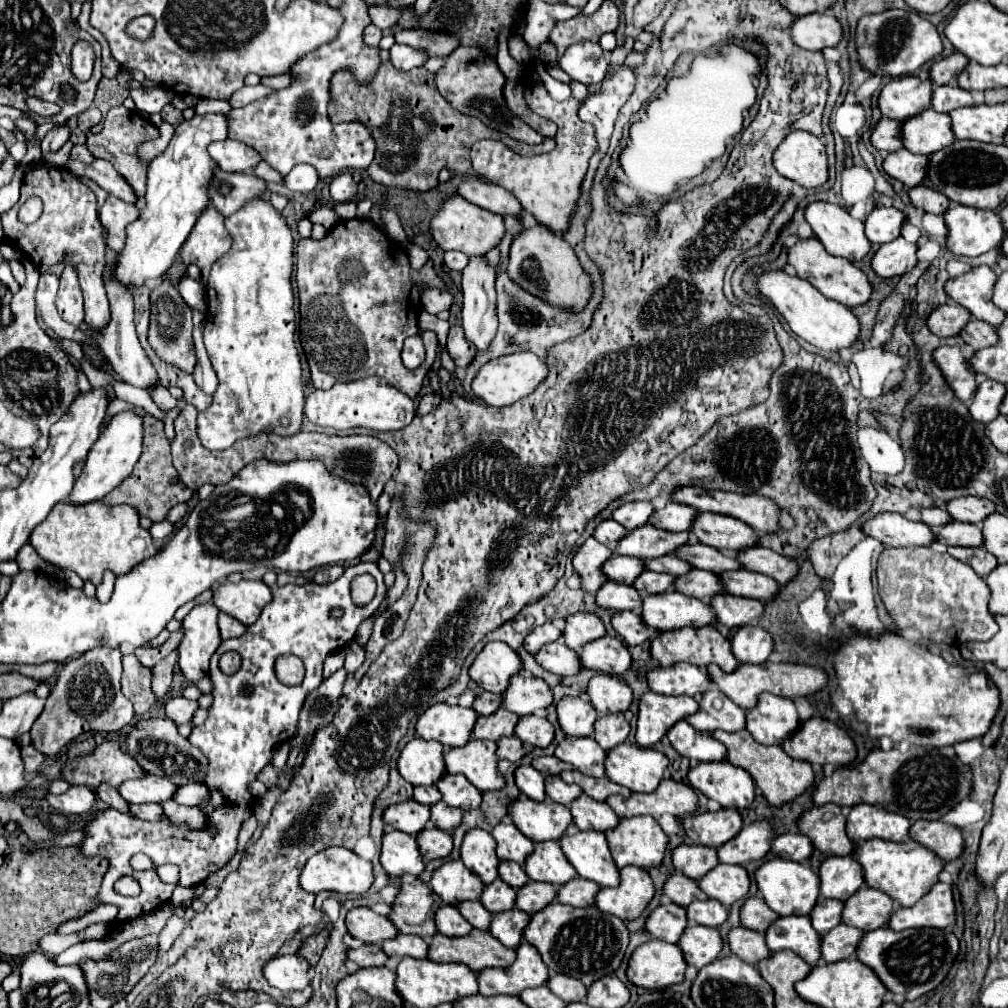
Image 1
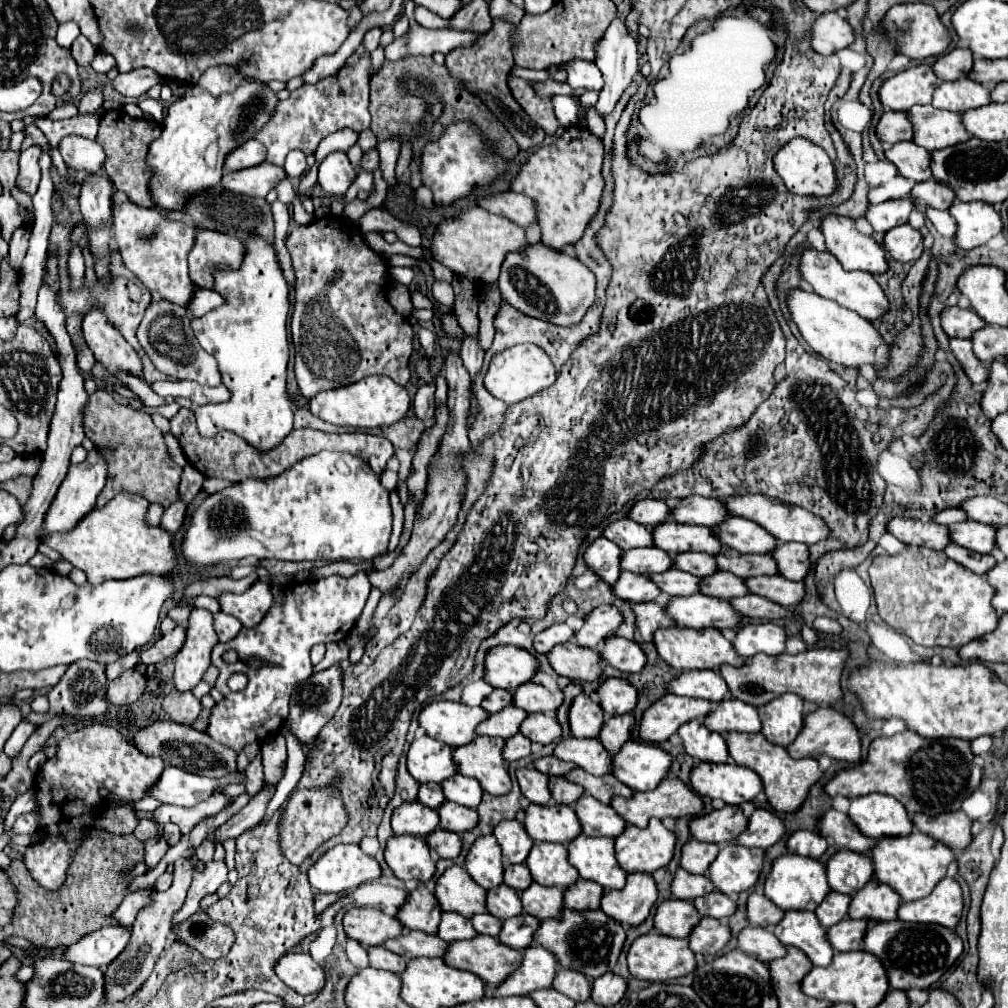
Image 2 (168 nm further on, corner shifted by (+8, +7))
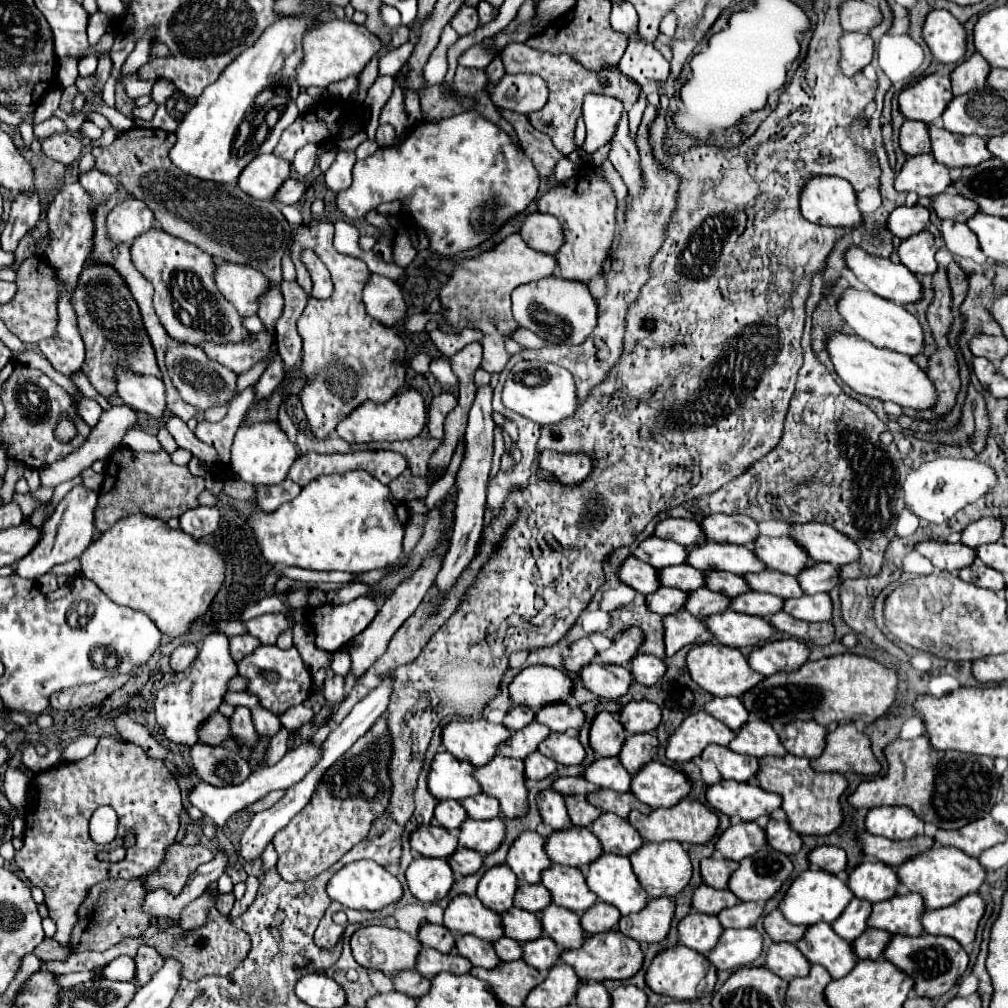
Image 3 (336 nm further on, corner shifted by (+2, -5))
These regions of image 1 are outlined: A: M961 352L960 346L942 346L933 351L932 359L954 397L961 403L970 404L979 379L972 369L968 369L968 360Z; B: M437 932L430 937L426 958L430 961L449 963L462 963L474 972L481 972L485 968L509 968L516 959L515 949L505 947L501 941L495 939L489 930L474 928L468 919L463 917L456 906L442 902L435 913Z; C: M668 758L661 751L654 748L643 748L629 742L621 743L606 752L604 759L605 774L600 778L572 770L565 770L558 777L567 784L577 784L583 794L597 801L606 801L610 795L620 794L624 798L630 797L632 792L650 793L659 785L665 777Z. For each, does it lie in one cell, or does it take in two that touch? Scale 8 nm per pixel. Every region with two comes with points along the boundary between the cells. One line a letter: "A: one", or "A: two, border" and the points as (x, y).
A: one
B: two, border (474, 928), (462, 936), (447, 936), (437, 932)
C: two, border (604, 776), (624, 785), (631, 792)

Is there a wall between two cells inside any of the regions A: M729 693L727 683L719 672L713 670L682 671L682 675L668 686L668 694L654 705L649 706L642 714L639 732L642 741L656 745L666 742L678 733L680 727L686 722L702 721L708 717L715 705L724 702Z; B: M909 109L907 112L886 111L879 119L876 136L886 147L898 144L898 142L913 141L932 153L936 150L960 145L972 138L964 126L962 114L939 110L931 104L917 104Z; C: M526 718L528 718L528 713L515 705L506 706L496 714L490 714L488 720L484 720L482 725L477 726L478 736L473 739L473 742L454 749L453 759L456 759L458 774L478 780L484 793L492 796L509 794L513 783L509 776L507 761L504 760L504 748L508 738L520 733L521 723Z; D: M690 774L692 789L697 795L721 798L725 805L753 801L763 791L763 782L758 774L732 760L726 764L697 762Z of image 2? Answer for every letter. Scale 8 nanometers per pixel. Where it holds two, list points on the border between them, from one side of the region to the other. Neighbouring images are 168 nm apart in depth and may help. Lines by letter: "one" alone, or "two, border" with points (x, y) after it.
A: two, border (668, 693), (672, 692), (688, 697), (707, 699), (714, 705)
B: two, border (906, 112), (912, 127), (912, 140)
C: two, border (478, 735), (497, 736), (506, 740)
D: one

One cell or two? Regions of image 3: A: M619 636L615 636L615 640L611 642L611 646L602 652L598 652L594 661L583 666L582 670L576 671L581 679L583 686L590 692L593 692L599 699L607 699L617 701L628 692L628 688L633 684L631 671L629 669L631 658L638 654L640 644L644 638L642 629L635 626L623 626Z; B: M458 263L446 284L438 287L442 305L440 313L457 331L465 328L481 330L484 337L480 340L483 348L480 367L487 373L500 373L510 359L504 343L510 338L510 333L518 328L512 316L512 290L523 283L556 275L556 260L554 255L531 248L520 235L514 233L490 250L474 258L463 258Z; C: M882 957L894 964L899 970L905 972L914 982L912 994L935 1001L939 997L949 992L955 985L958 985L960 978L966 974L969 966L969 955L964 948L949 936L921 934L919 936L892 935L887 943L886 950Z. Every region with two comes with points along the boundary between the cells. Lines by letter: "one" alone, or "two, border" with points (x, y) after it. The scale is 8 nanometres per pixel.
A: two, border (593, 661), (611, 664), (628, 667)
B: one
C: one

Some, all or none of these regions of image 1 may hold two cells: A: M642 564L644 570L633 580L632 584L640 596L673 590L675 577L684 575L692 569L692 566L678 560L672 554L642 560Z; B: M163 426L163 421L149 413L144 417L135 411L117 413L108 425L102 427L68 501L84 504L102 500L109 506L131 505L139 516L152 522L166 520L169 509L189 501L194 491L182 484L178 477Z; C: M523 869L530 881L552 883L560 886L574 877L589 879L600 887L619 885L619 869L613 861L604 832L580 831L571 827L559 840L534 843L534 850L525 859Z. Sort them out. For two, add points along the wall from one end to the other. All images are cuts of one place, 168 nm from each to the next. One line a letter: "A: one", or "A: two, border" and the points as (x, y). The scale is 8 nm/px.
A: two, border (644, 570), (666, 572), (674, 577)
B: two, border (144, 417), (141, 452), (132, 471), (102, 500)
C: two, border (558, 840), (557, 842), (562, 853), (577, 875)

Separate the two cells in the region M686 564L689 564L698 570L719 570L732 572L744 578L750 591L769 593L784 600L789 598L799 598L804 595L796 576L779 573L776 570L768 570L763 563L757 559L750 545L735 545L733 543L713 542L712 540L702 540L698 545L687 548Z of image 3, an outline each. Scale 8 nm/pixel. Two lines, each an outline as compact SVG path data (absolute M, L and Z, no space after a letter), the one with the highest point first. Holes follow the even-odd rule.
M702 540L687 548L686 564L698 570L719 570L732 574L762 573L766 566L757 559L750 545Z
M762 570L762 573L742 574L750 591L769 593L784 600L799 598L804 595L796 576L779 573L776 570Z

